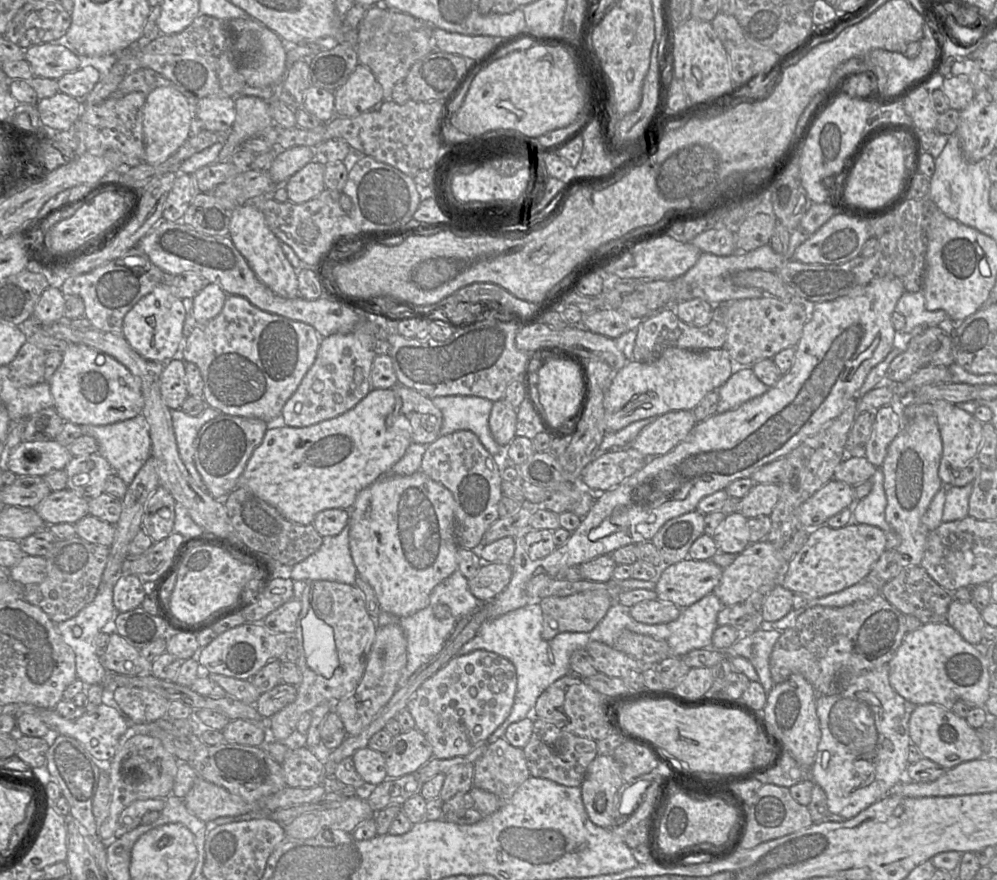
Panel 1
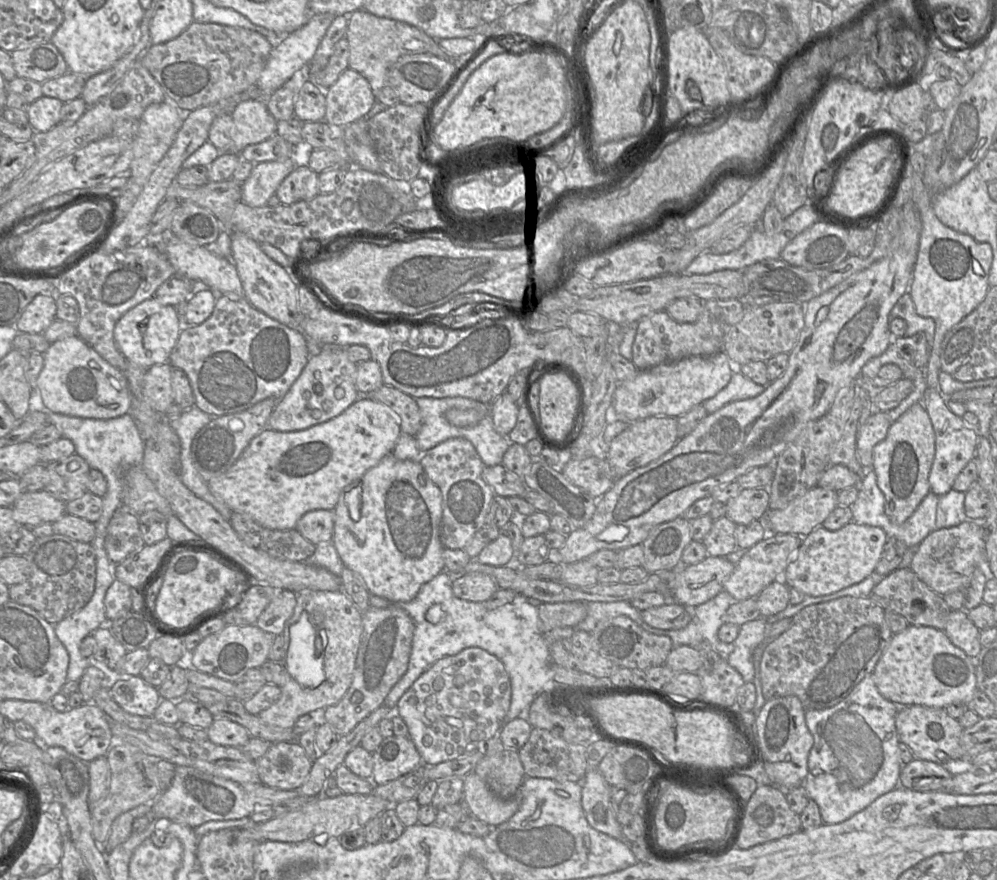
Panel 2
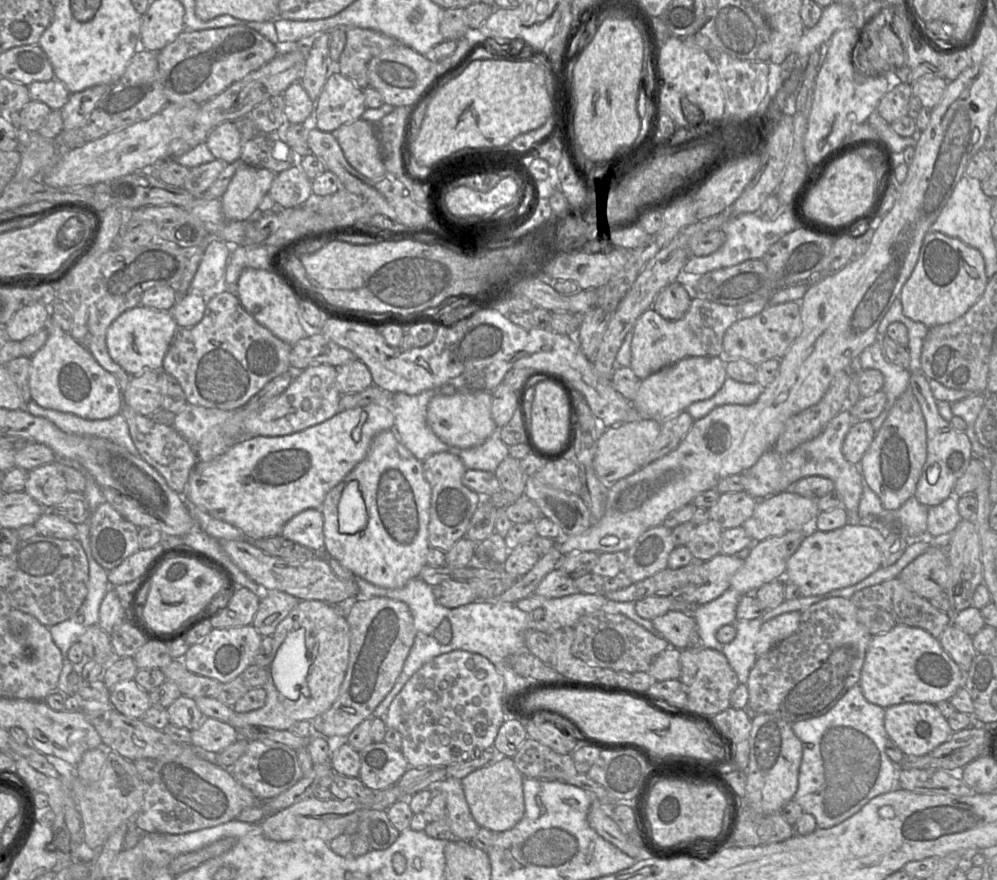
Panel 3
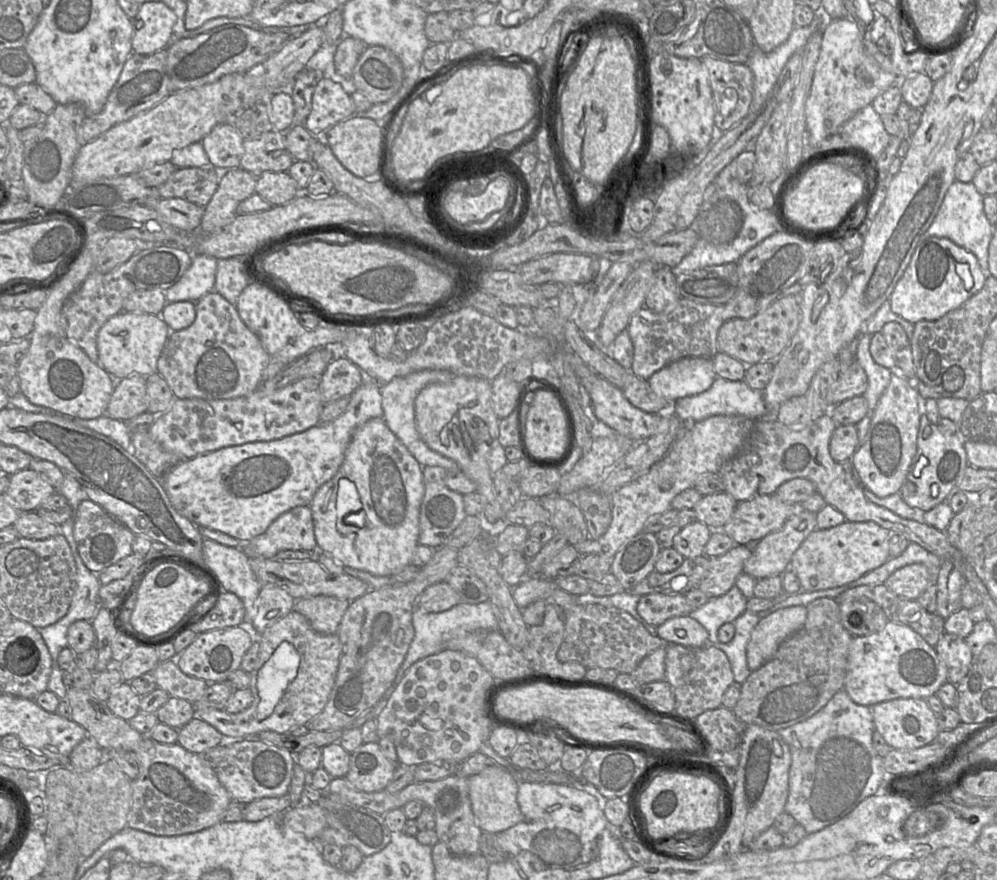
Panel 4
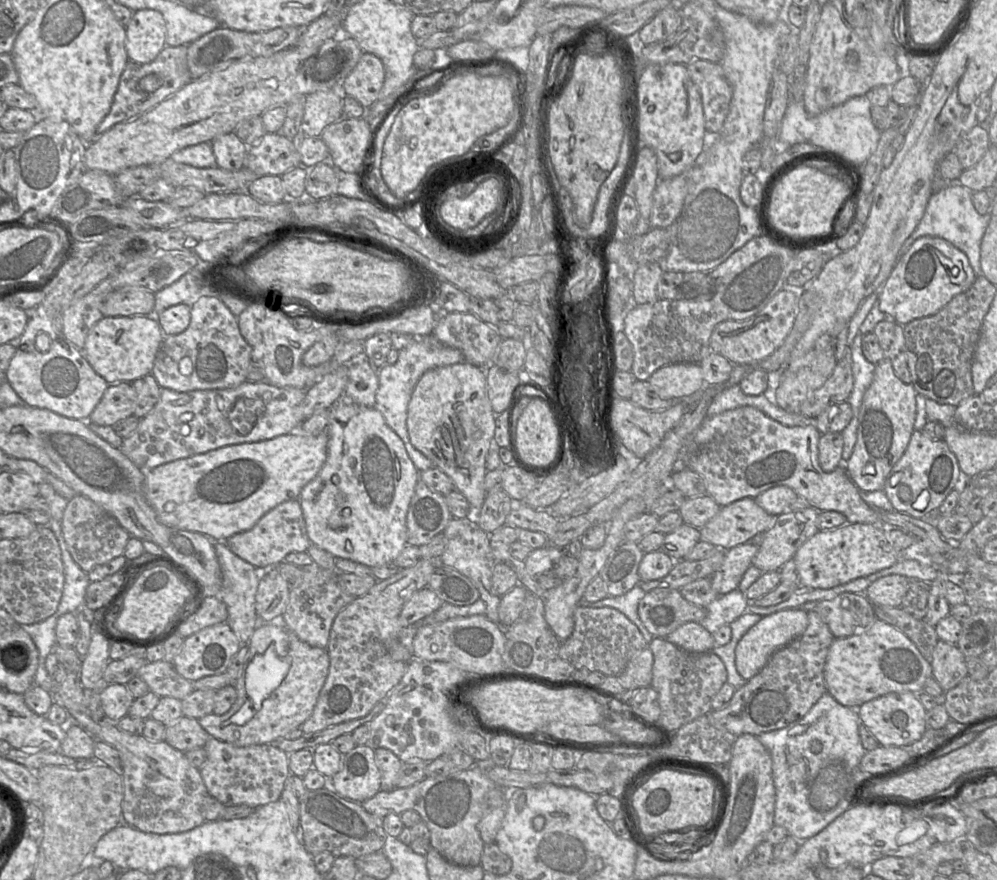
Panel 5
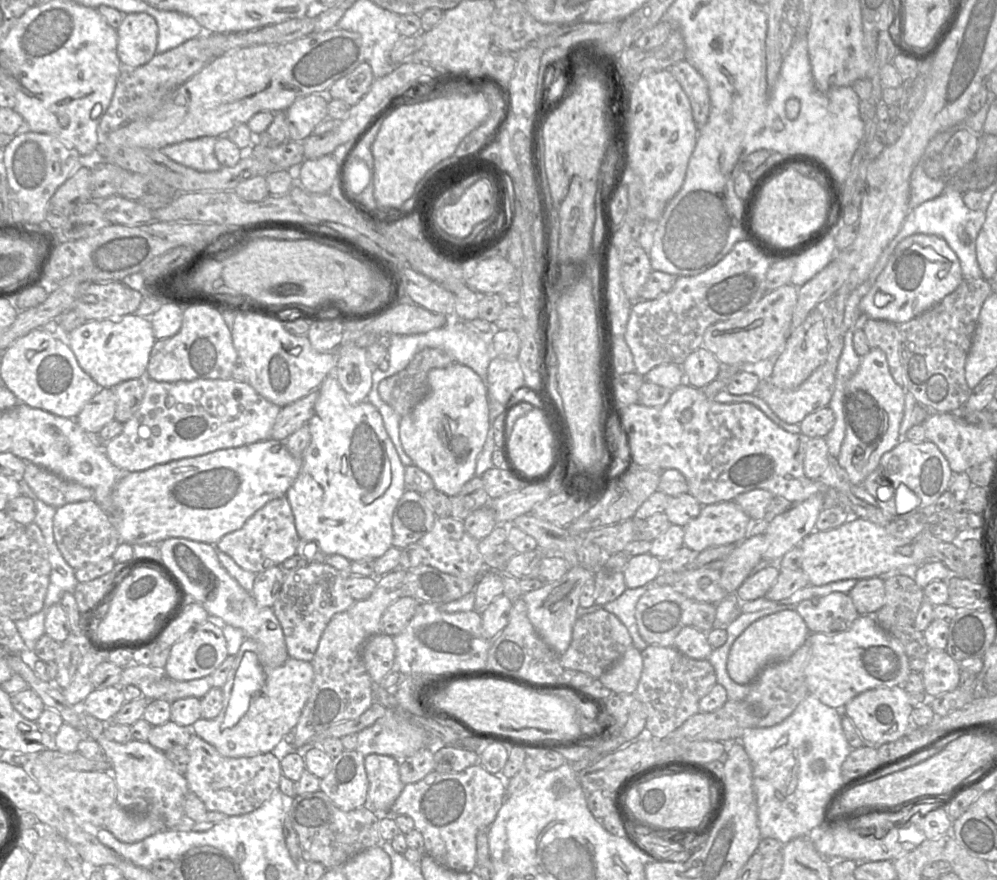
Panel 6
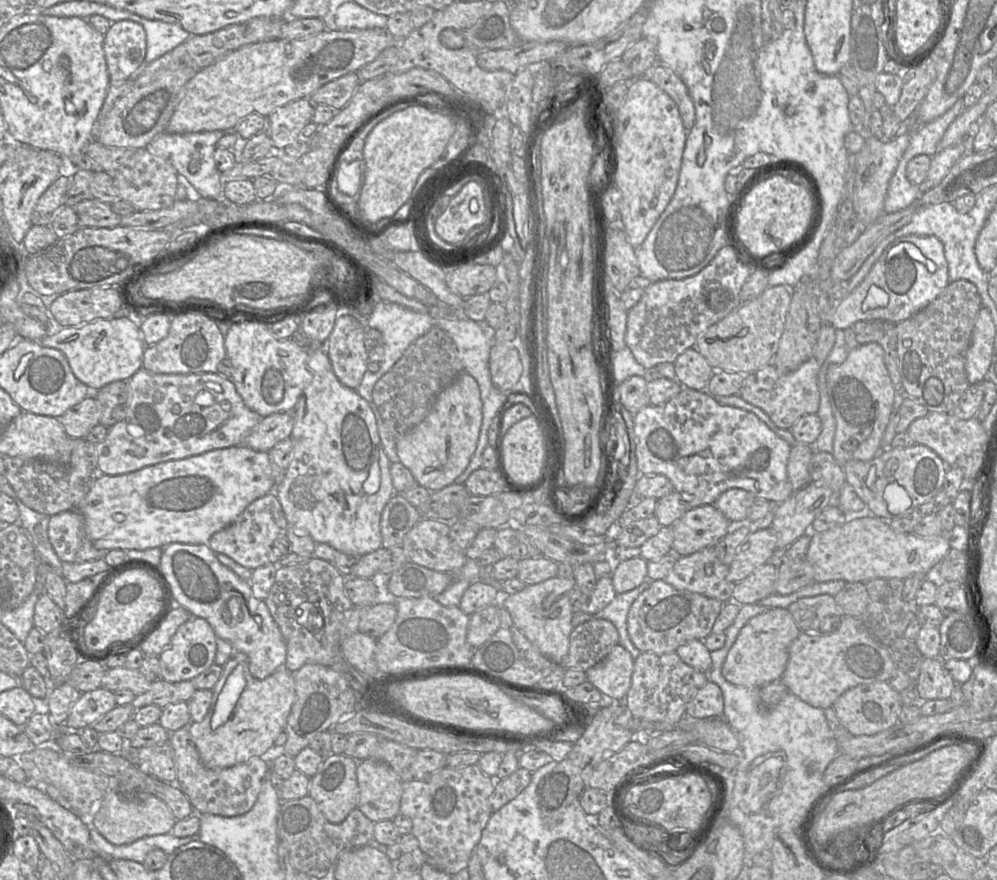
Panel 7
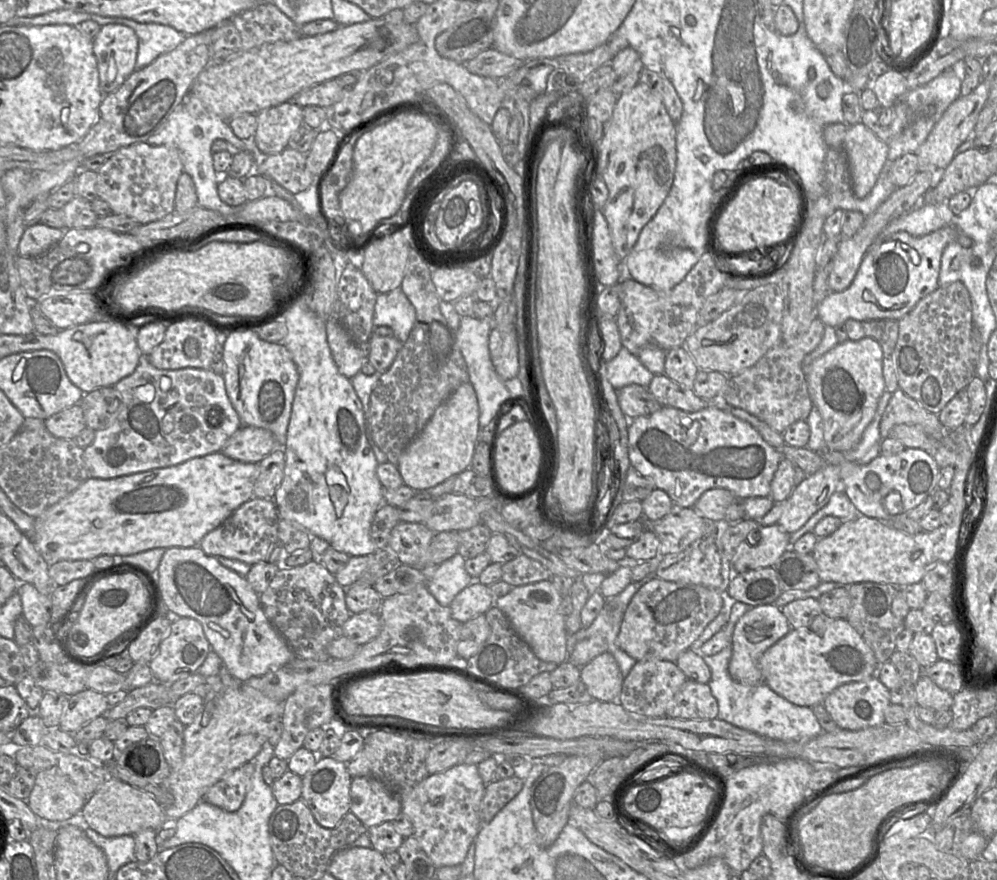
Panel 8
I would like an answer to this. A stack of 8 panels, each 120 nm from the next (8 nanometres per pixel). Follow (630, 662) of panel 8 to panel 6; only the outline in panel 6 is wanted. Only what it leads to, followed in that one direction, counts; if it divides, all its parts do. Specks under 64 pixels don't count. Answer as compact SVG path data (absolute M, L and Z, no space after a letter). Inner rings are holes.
M649 583L638 588L627 588L621 596L607 604L595 604L588 608L579 607L577 611L577 618L596 612L600 609L614 614L627 628L632 638L633 646L639 651L642 651L649 645L641 638L638 632L635 609L639 598L647 590L649 590Z

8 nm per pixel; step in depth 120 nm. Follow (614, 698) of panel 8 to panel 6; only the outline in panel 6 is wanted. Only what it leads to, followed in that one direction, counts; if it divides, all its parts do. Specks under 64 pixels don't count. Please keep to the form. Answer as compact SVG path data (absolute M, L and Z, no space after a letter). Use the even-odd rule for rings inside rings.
M629 647L623 656L598 679L615 694L631 694L637 689L642 670L641 651L635 647Z

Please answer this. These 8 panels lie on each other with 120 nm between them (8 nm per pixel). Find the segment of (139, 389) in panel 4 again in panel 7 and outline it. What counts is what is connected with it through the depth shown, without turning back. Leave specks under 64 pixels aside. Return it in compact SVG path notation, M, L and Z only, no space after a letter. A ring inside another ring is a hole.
M91 392L83 401L58 418L71 438L85 438L90 430L100 424L100 404Z

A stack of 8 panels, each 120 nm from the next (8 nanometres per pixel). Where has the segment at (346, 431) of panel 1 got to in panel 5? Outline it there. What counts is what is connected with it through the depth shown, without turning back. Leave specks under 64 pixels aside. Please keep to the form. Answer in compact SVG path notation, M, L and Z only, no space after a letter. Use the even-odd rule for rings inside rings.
M365 352L341 366L348 367L348 383L344 396L355 404L374 407L378 390L378 369L370 364ZM326 429L326 431L317 436L285 434L273 439L263 440L259 442L224 446L215 450L208 451L206 453L197 454L188 458L168 462L151 470L145 471L144 494L148 503L154 509L159 521L162 524L179 530L204 534L217 542L225 542L227 539L238 533L250 530L252 527L254 527L254 525L259 521L262 516L264 516L268 511L270 511L277 505L289 500L298 500L303 487L312 479L314 479L322 468L327 457L327 443L328 434Z

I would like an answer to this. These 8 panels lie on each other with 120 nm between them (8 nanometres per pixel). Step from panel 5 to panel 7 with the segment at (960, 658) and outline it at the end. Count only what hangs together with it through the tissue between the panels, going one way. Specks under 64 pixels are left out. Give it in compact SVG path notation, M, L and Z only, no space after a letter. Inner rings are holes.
M924 658L916 680L920 701L948 699L954 689L954 680L939 658Z

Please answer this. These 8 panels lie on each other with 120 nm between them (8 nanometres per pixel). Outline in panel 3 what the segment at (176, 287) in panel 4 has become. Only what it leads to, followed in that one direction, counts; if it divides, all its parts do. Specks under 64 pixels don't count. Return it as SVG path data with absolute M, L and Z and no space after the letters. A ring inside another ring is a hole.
M213 238L209 242L191 281L190 291L202 293L213 287L218 281L224 280L232 247L219 238Z

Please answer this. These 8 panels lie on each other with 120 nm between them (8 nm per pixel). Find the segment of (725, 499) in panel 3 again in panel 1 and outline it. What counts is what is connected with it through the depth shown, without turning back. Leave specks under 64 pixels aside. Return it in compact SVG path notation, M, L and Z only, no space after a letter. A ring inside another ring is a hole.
M755 484L741 498L740 513L747 519L769 516L778 501L780 486L777 484Z

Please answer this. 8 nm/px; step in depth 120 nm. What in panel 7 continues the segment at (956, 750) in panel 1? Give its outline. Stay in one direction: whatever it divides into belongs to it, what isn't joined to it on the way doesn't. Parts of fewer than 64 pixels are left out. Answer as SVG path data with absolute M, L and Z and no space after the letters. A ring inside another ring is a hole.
M887 681L859 684L846 690L833 703L837 717L851 735L874 735L898 722L902 703L900 693Z

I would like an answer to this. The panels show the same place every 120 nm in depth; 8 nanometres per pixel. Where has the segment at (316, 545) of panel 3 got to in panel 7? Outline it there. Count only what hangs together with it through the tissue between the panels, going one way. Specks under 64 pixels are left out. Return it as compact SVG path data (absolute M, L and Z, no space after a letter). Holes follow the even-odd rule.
M270 492L249 504L237 519L210 538L208 545L250 570L279 562L290 553L288 522L276 494Z

